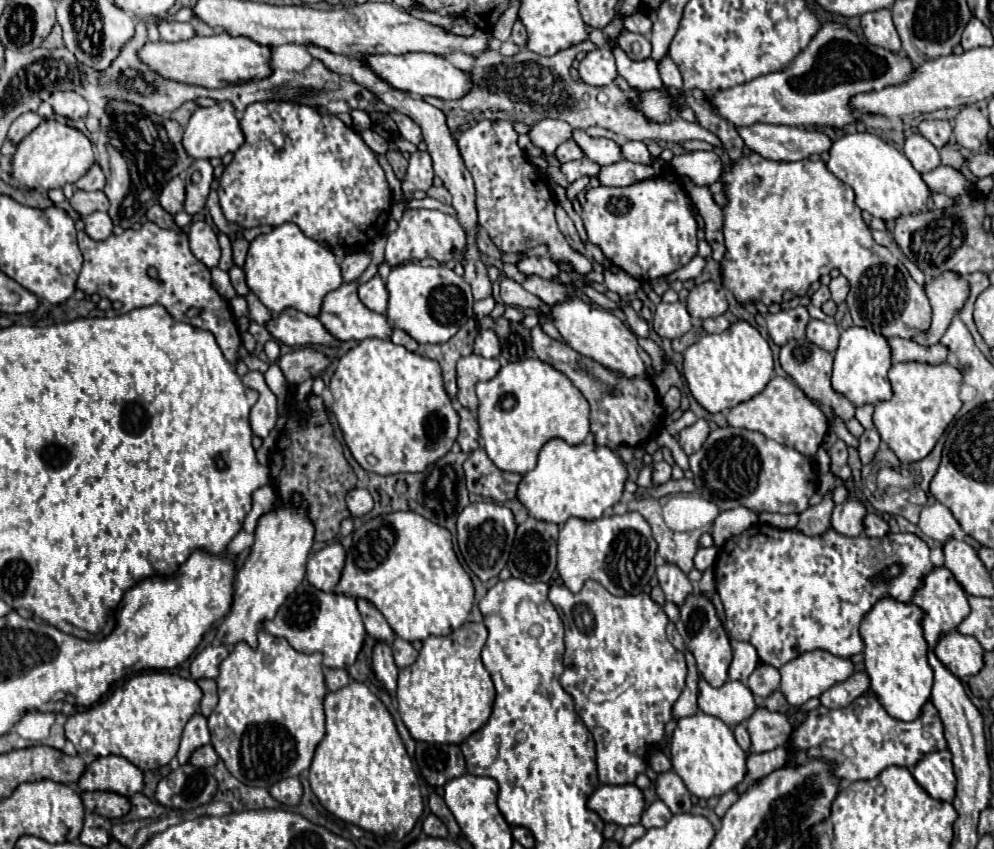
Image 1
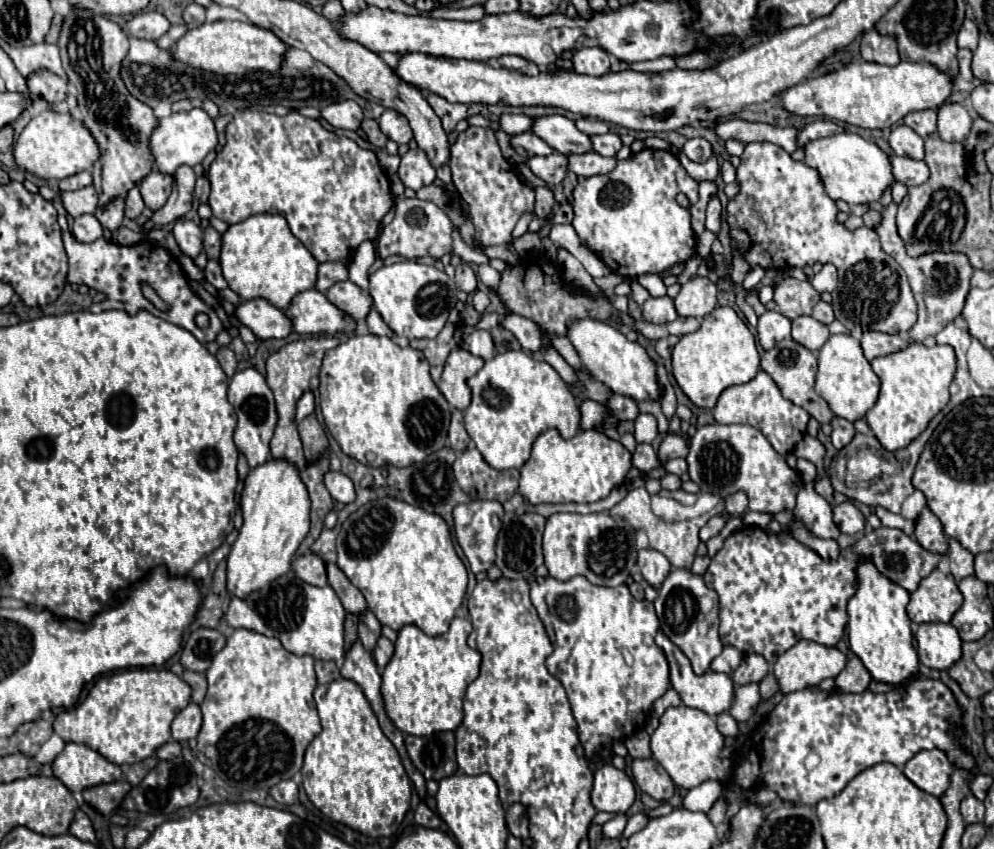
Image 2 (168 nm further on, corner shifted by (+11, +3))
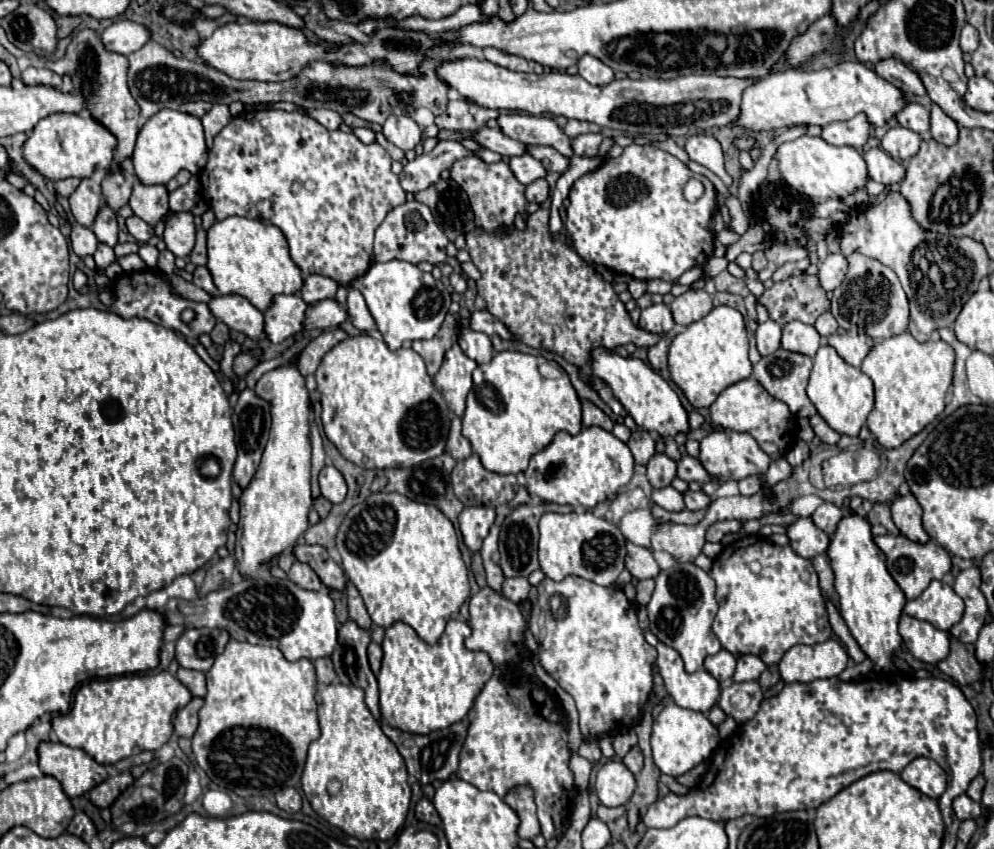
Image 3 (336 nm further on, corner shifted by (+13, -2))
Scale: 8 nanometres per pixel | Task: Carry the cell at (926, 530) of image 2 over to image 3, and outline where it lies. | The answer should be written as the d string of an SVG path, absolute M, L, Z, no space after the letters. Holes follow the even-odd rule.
M911 494L899 496L897 500L893 500L891 512L893 512L895 526L901 530L903 536L907 536L909 540L919 542L919 544L929 542L929 534L925 532L923 522L921 522L923 510L921 510L919 502Z

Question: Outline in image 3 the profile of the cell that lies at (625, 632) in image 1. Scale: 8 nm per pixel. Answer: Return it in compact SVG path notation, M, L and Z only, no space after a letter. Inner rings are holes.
M567 576L561 582L553 582L545 578L539 586L537 604L531 610L529 626L533 638L539 644L539 664L547 674L551 674L557 684L575 698L579 710L579 728L583 740L601 738L601 736L617 736L625 734L633 728L641 706L653 694L653 664L657 660L657 650L647 644L633 604L627 600L619 586L599 586L587 582L579 576Z

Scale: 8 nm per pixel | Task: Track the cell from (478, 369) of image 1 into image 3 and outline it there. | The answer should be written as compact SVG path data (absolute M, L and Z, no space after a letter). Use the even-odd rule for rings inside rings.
M453 344L445 352L445 360L437 376L433 378L435 388L443 394L447 406L461 418L465 412L465 398L471 390L471 374L477 368L477 362L467 358L463 350Z

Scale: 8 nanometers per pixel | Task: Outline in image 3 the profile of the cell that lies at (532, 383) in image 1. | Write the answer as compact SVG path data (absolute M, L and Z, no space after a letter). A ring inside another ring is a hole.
M499 352L489 364L477 366L473 372L473 388L467 396L467 410L463 416L463 436L471 442L473 452L481 458L483 466L497 474L519 474L529 466L533 454L543 450L553 436L565 430L577 434L581 430L581 402L569 376L552 360L541 355L523 352Z

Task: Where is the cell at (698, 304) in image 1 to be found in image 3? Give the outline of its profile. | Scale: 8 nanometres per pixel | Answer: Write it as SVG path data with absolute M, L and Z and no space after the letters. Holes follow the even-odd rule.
M689 290L677 296L671 304L673 320L681 326L689 326L691 322L701 320L713 308L713 298L705 290Z

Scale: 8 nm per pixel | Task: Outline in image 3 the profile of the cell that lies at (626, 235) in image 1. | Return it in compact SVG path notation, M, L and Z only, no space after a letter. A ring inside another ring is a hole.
M631 144L619 158L613 158L611 162L599 166L595 172L581 176L573 184L569 190L565 230L573 240L575 252L589 264L601 264L611 272L627 274L637 280L661 278L677 282L685 270L701 266L713 256L713 234L707 224L715 210L715 188L709 178L691 172L681 160L661 148ZM689 178L697 178L705 186L705 192L697 202L687 202L683 198L683 188Z

